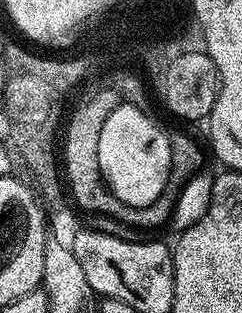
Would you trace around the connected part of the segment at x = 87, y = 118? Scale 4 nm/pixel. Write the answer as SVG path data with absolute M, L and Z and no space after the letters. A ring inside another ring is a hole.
M104 93L90 105L86 105L78 115L73 115L73 121L68 133L68 147L66 155L68 160L68 172L70 181L69 196L77 210L85 209L88 213L101 213L104 217L114 217L116 220L126 223L132 227L140 229L152 229L164 224L173 213L178 197L186 183L199 171L204 155L199 145L188 135L171 130L168 133L170 143L170 175L167 176L166 186L162 193L146 207L130 207L122 203L109 189L101 174L101 164L98 163L98 142L102 135L102 125L109 118L110 111L117 109L116 95L114 93Z

